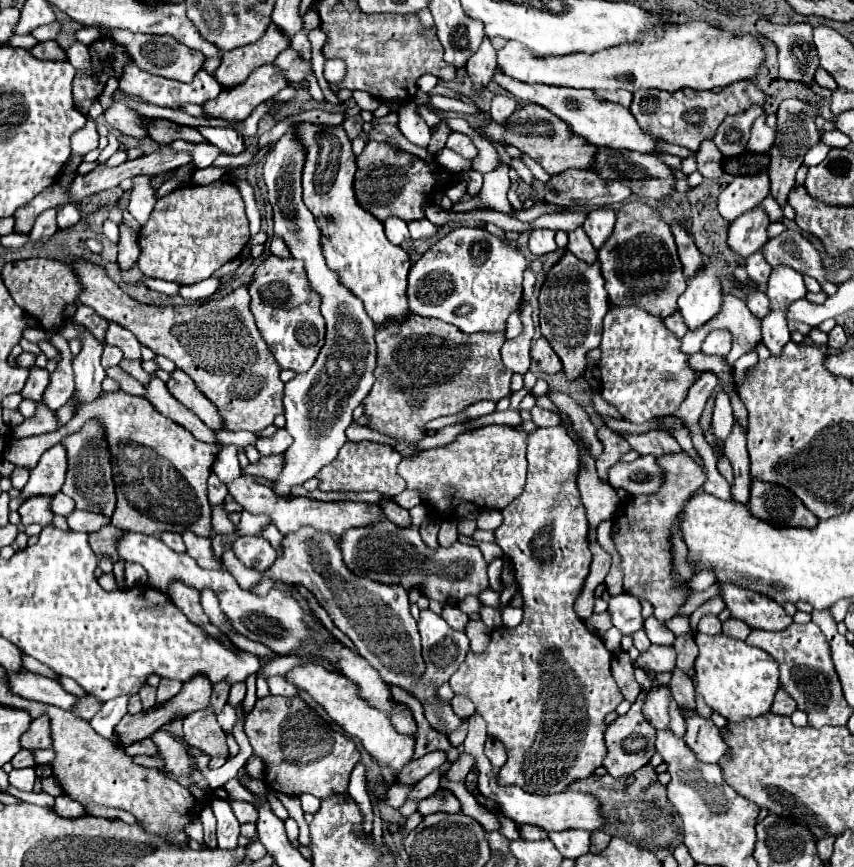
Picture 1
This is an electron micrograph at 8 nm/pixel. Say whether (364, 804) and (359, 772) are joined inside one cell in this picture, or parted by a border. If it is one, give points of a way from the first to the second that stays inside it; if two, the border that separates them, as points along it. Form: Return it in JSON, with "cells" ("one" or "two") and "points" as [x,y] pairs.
{"cells":"one","points":[[364,798]]}

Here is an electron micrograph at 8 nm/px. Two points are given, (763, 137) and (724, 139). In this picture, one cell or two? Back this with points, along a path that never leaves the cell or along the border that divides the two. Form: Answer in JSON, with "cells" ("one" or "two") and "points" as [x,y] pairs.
{"cells":"two","points":[[748,152],[747,145],[750,139],[751,129],[753,129],[755,119],[759,118],[759,115],[765,113]]}

